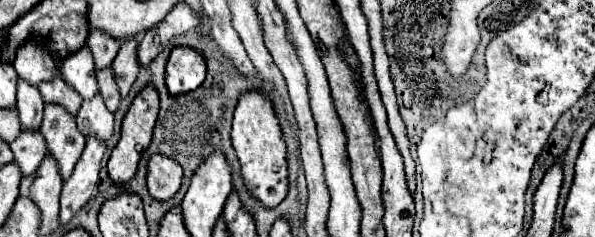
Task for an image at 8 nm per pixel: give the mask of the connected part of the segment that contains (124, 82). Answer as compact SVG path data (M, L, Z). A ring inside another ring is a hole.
M129 37L121 43L121 49L113 61L113 71L115 71L115 79L119 85L121 95L125 97L139 73L139 61L137 61L137 39Z

